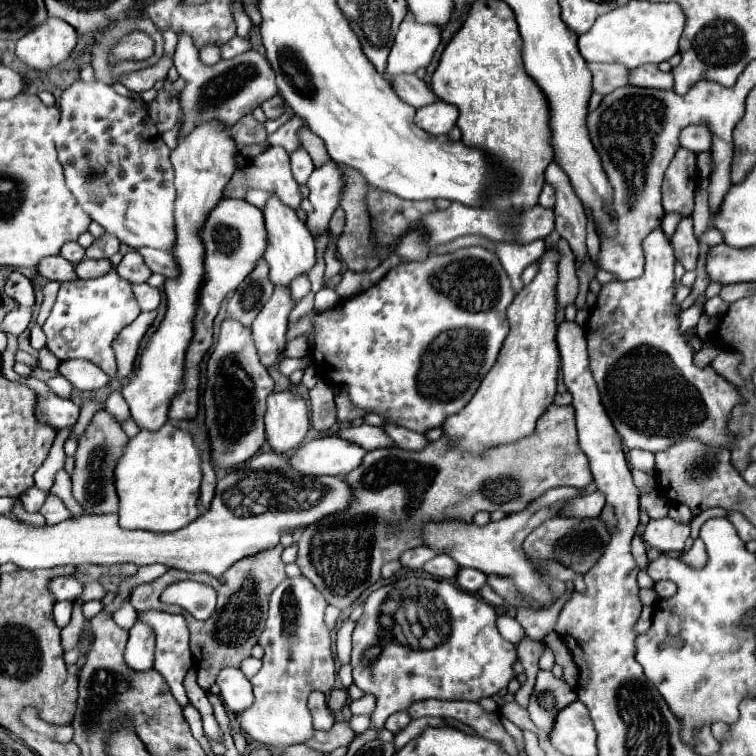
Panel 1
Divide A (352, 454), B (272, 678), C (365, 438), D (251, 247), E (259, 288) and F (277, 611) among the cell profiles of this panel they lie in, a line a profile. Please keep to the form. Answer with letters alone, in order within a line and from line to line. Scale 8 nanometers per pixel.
A
B F
C
D
E

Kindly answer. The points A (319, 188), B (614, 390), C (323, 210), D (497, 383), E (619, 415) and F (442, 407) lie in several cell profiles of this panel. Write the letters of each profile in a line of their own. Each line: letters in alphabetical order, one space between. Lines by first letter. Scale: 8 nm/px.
A C
B E
D
F

